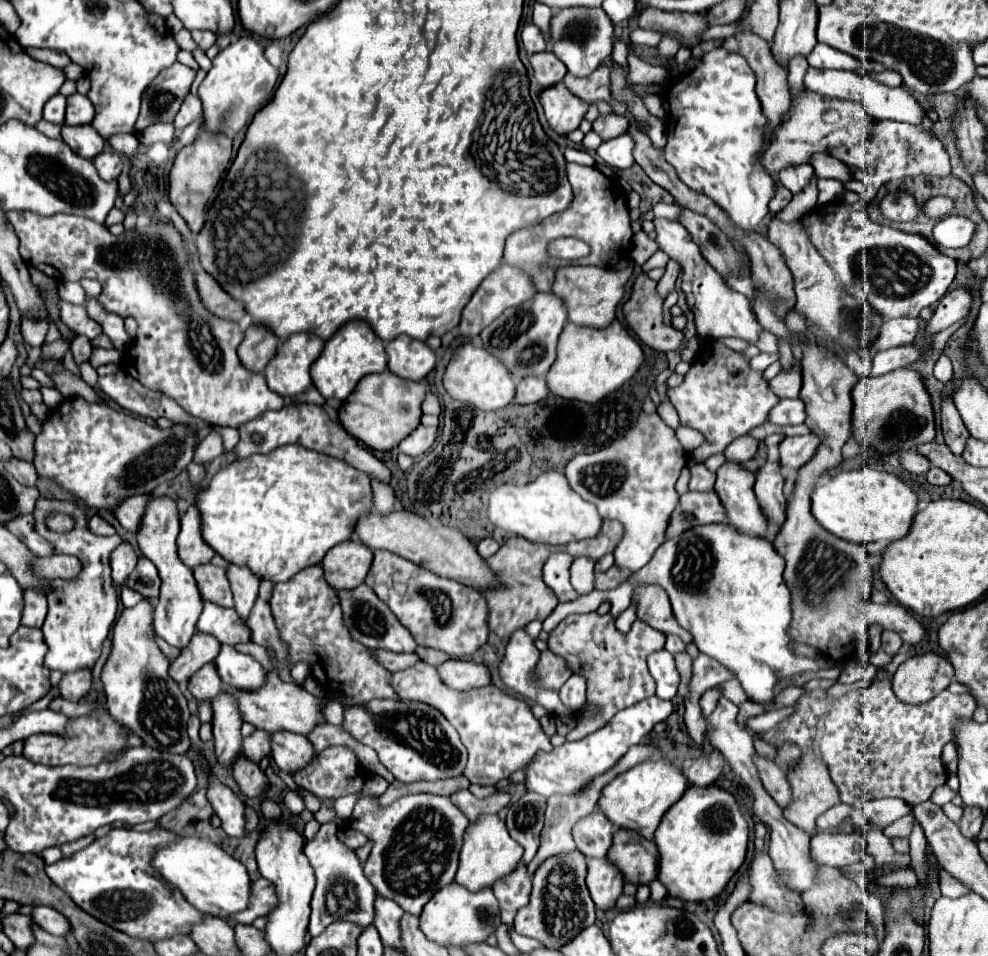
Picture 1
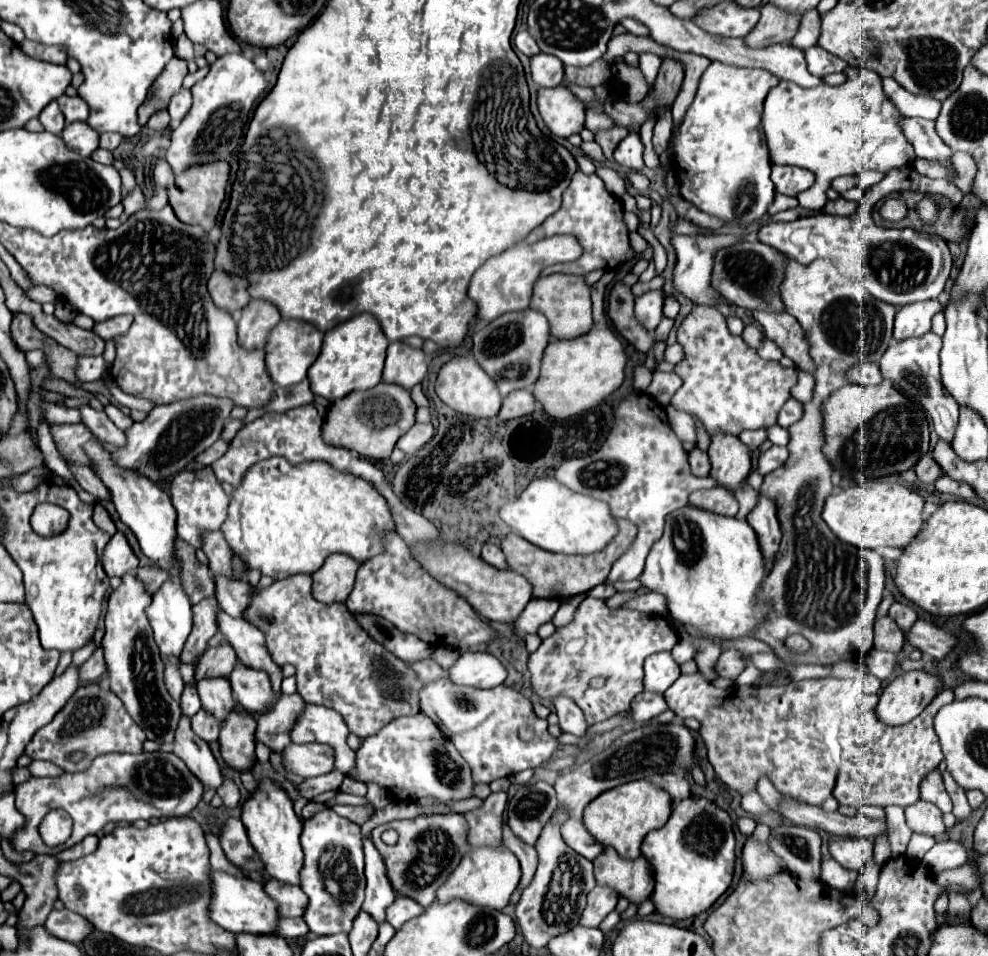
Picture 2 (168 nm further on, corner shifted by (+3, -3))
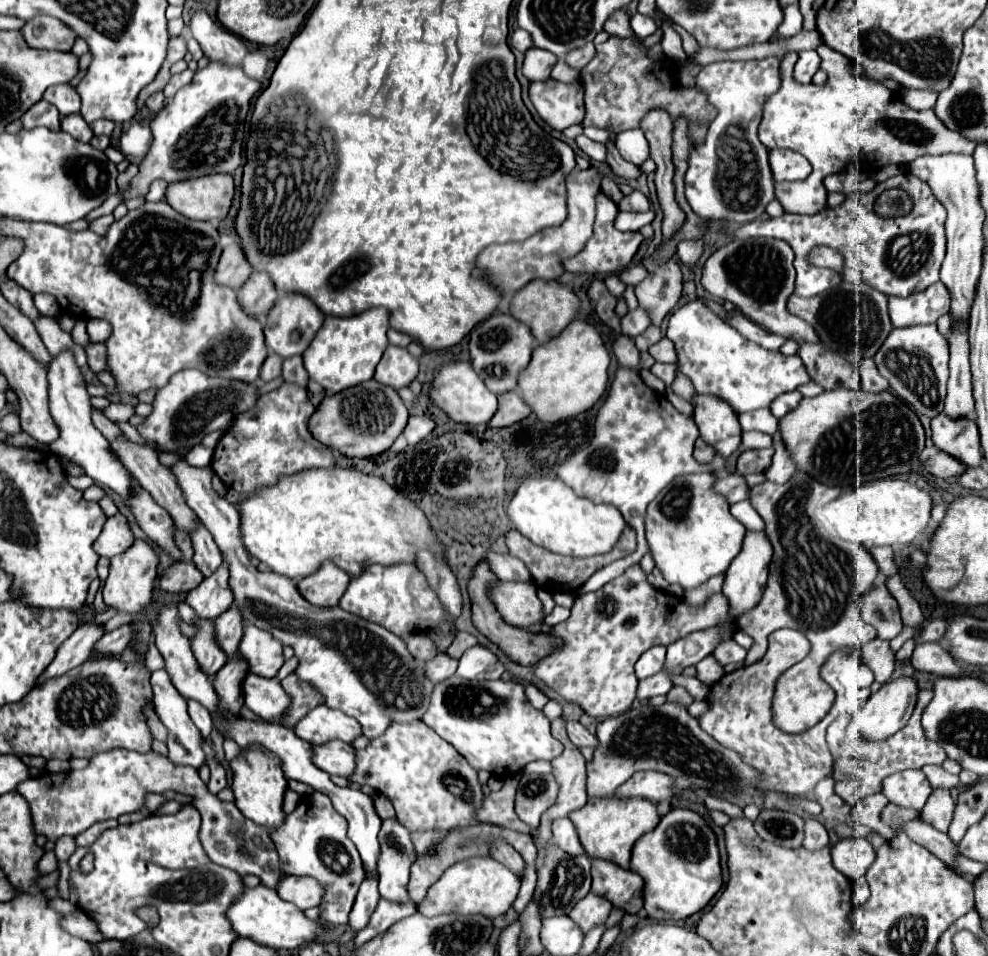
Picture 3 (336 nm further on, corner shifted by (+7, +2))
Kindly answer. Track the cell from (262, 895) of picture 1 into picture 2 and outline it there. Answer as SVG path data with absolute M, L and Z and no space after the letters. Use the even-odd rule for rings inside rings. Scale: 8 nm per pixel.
M269 880L265 884L265 890L279 904L279 912L283 918L303 916L303 912L307 908L307 894L299 886L283 884L279 880Z

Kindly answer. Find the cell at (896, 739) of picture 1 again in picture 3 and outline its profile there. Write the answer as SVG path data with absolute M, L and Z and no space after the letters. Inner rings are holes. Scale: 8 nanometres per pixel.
M921 689L915 711L913 711L911 719L907 721L907 725L883 741L859 739L859 737L853 737L851 733L845 735L839 749L835 751L835 761L833 761L835 793L843 801L847 801L851 807L855 807L857 801L861 801L873 793L879 793L883 789L883 779L887 779L889 775L895 775L895 773L907 771L907 769L921 769L923 765L929 765L929 763L941 765L947 759L943 747L937 745L935 741L927 739L925 729L921 725L921 713L925 711L925 707L931 699L933 699L933 691Z

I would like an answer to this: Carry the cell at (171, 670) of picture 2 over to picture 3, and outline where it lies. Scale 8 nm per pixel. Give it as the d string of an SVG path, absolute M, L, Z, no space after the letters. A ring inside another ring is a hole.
M155 671L151 673L151 687L153 687L153 703L155 703L155 711L159 713L161 723L167 727L169 737L167 737L167 747L169 747L169 757L173 759L173 763L179 765L191 765L195 769L199 769L205 763L205 753L203 753L203 737L199 733L199 729L193 725L189 713L187 713L187 701L179 695L179 691L175 691L167 671Z

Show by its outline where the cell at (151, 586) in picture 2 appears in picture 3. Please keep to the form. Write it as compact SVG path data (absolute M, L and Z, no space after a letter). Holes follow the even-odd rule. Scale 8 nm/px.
M173 563L159 577L159 591L171 595L185 595L201 581L203 575L199 575L199 569L193 563Z

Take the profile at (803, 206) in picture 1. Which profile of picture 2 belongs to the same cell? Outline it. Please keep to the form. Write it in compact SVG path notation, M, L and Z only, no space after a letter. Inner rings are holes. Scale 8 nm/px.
M717 232L717 234L713 234L713 236L675 236L675 238L673 238L673 246L675 246L675 252L677 252L677 266L675 266L675 274L673 274L673 284L675 284L675 286L677 286L677 288L679 288L679 290L681 290L681 292L683 292L683 294L685 294L685 296L687 296L687 298L693 302L693 304L705 304L705 306L713 306L717 300L719 300L719 302L725 302L725 300L723 300L723 298L721 298L721 296L719 296L719 294L717 294L713 288L711 288L711 270L709 270L709 268L713 266L713 256L715 256L715 252L717 252L719 248L725 248L725 246L735 244L737 240L741 240L741 238L737 238L737 236L729 236L729 234L723 234L723 232Z

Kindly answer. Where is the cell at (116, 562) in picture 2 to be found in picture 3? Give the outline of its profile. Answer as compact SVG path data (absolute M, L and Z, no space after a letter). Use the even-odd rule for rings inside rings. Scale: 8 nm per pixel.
M117 513L113 515L111 519L107 519L99 539L95 541L95 551L103 557L115 557L115 555L121 555L125 553L131 545L133 545L133 533L127 525L127 519Z

